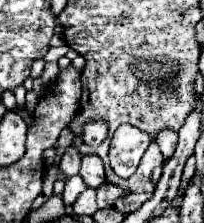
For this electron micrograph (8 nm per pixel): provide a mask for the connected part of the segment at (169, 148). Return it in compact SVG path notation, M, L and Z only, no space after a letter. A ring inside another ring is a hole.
M160 129L160 133L156 133L154 141L160 145L164 157L172 157L172 153L174 153L174 149L176 149L176 137L178 137L178 135L176 135L176 131L172 131L172 129Z

